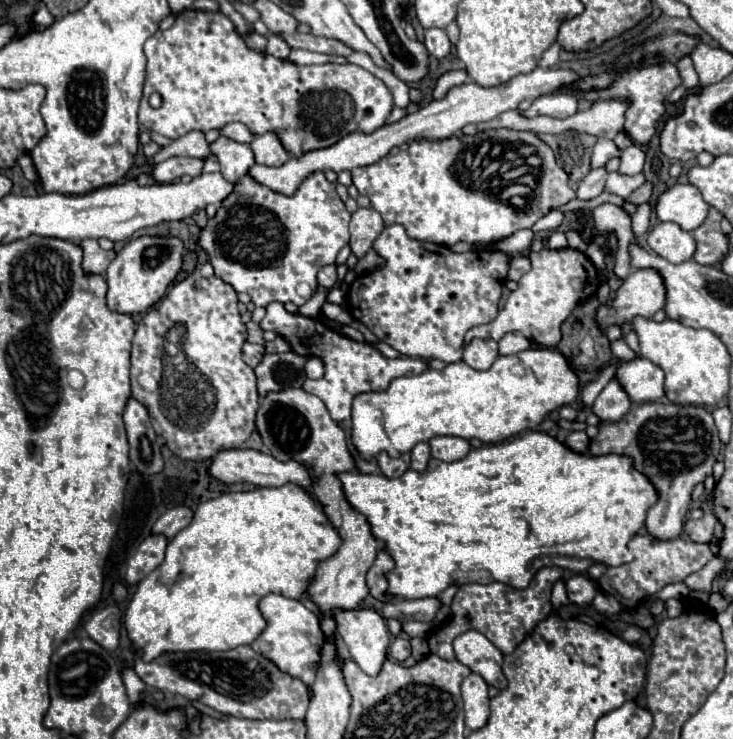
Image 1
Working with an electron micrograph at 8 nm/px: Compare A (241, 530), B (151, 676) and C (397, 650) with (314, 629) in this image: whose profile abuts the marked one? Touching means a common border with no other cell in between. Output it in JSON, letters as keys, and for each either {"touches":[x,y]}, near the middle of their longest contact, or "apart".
{"A":{"touches":[263,614]},"B":{"touches":[279,668]},"C":"apart"}

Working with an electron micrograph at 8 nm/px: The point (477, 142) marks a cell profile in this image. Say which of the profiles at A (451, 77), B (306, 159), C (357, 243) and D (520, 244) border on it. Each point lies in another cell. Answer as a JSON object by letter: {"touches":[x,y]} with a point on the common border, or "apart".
{"A":"apart","B":{"touches":[430,139]},"C":{"touches":[380,214]},"D":{"touches":[510,235]}}

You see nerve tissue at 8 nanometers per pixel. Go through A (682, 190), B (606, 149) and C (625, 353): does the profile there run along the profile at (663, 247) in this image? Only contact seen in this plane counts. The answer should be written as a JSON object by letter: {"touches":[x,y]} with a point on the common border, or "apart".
{"A":{"touches":[677,225]},"B":"apart","C":"apart"}

